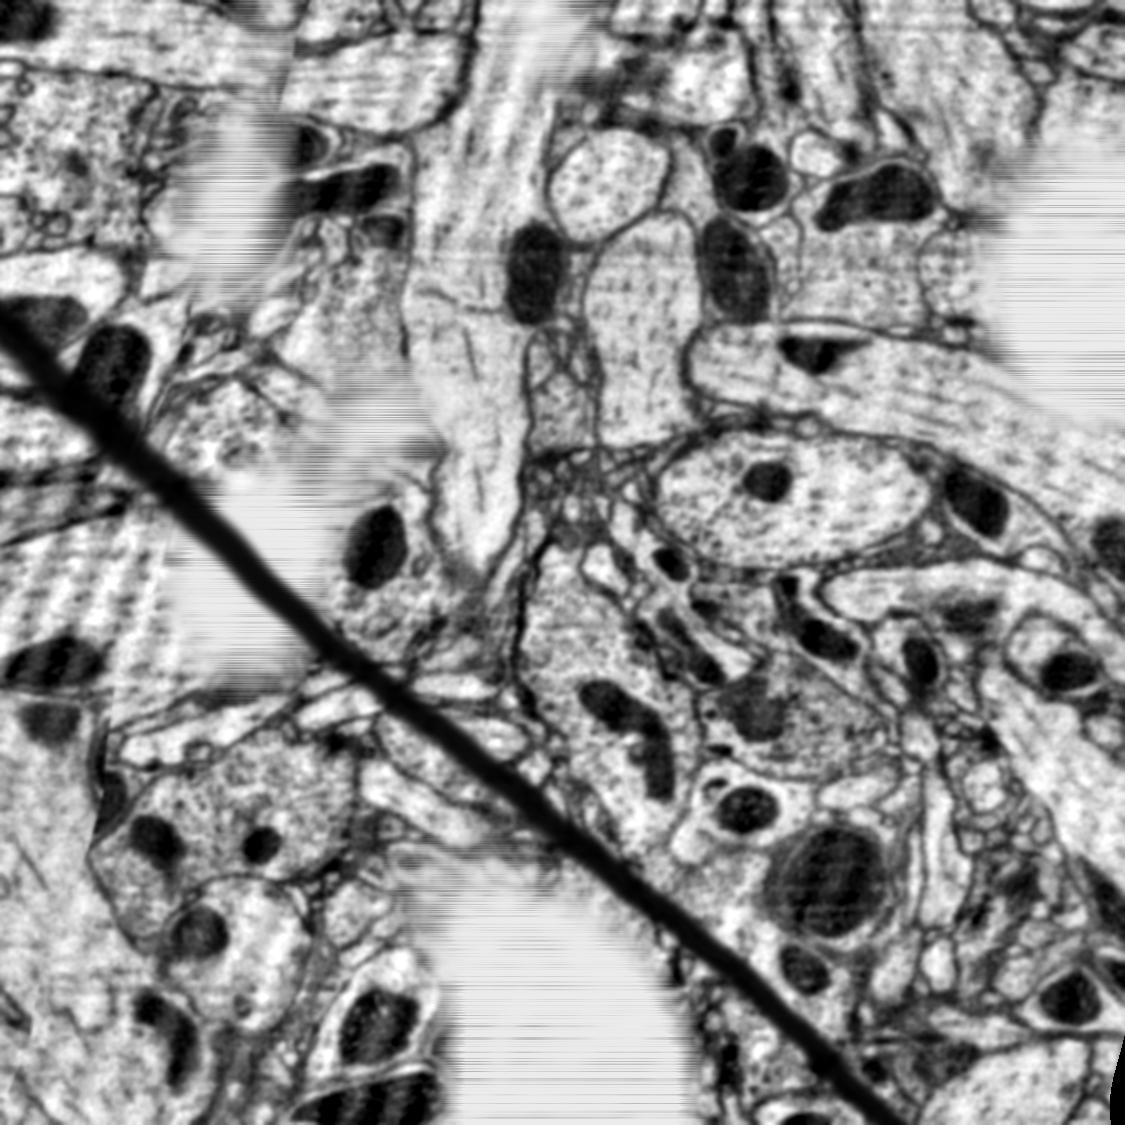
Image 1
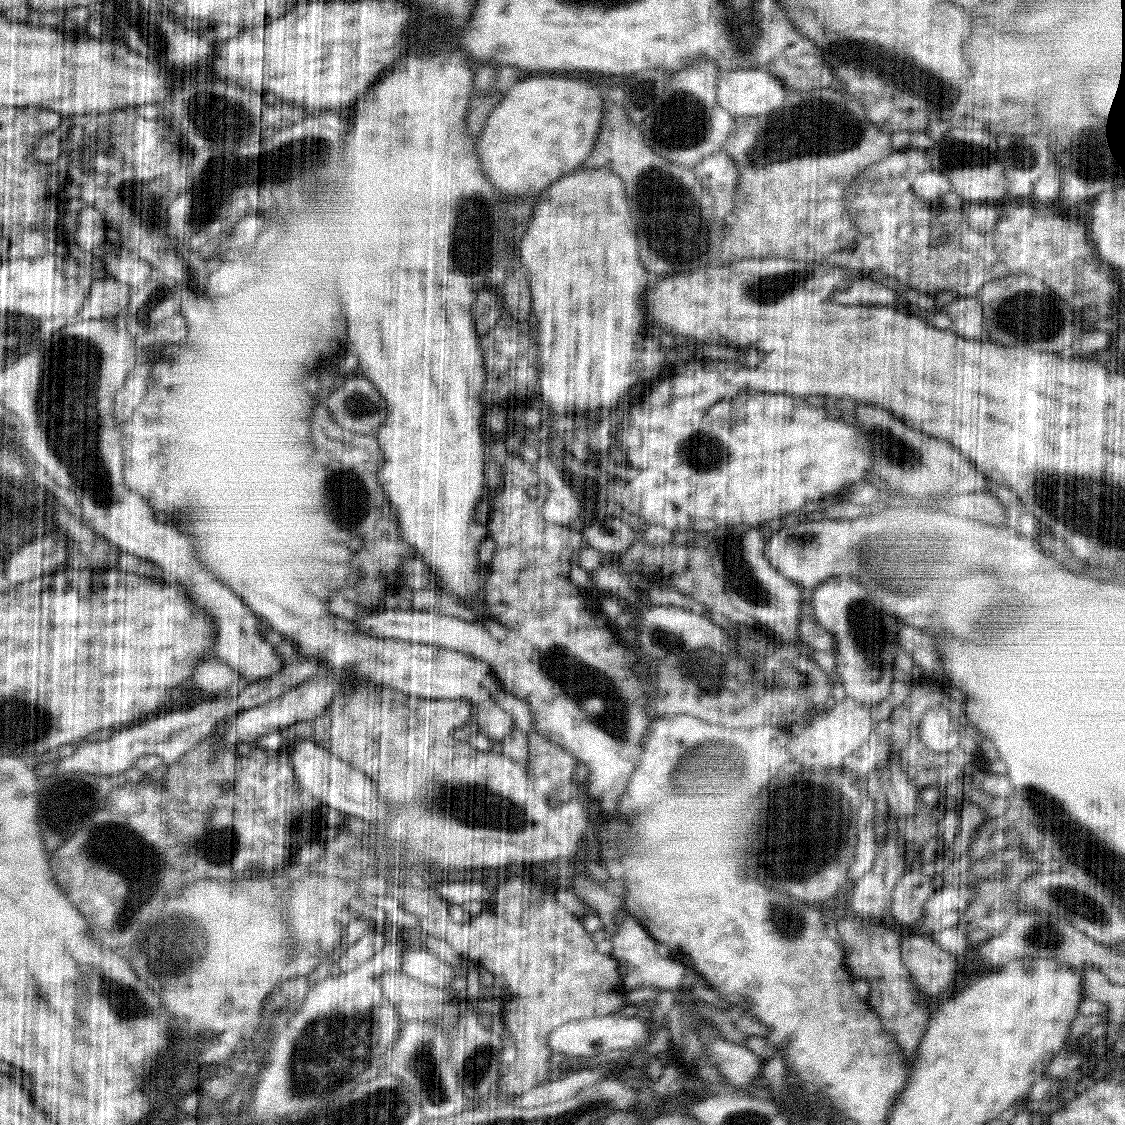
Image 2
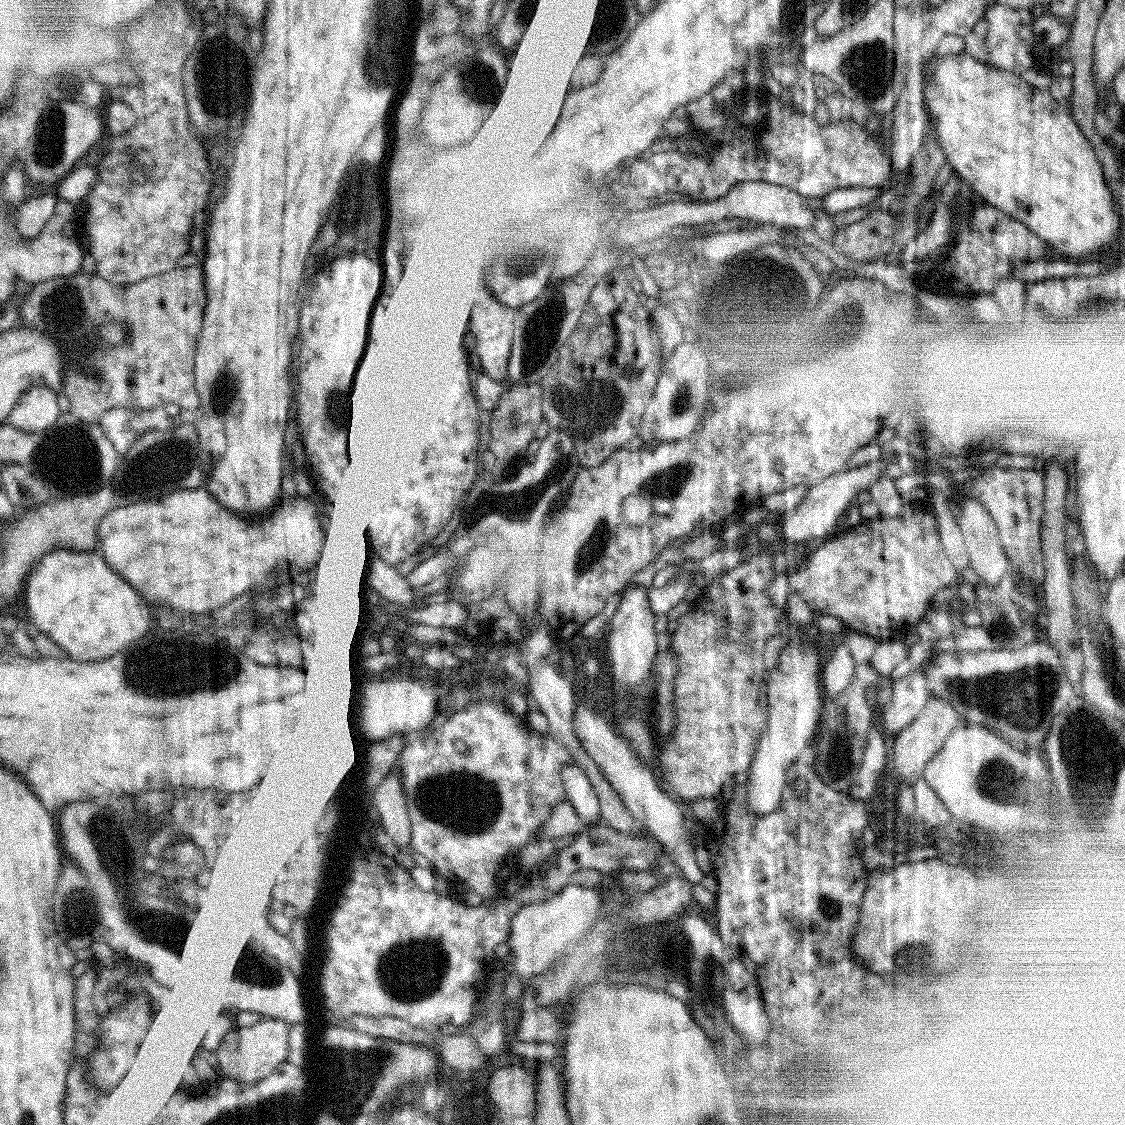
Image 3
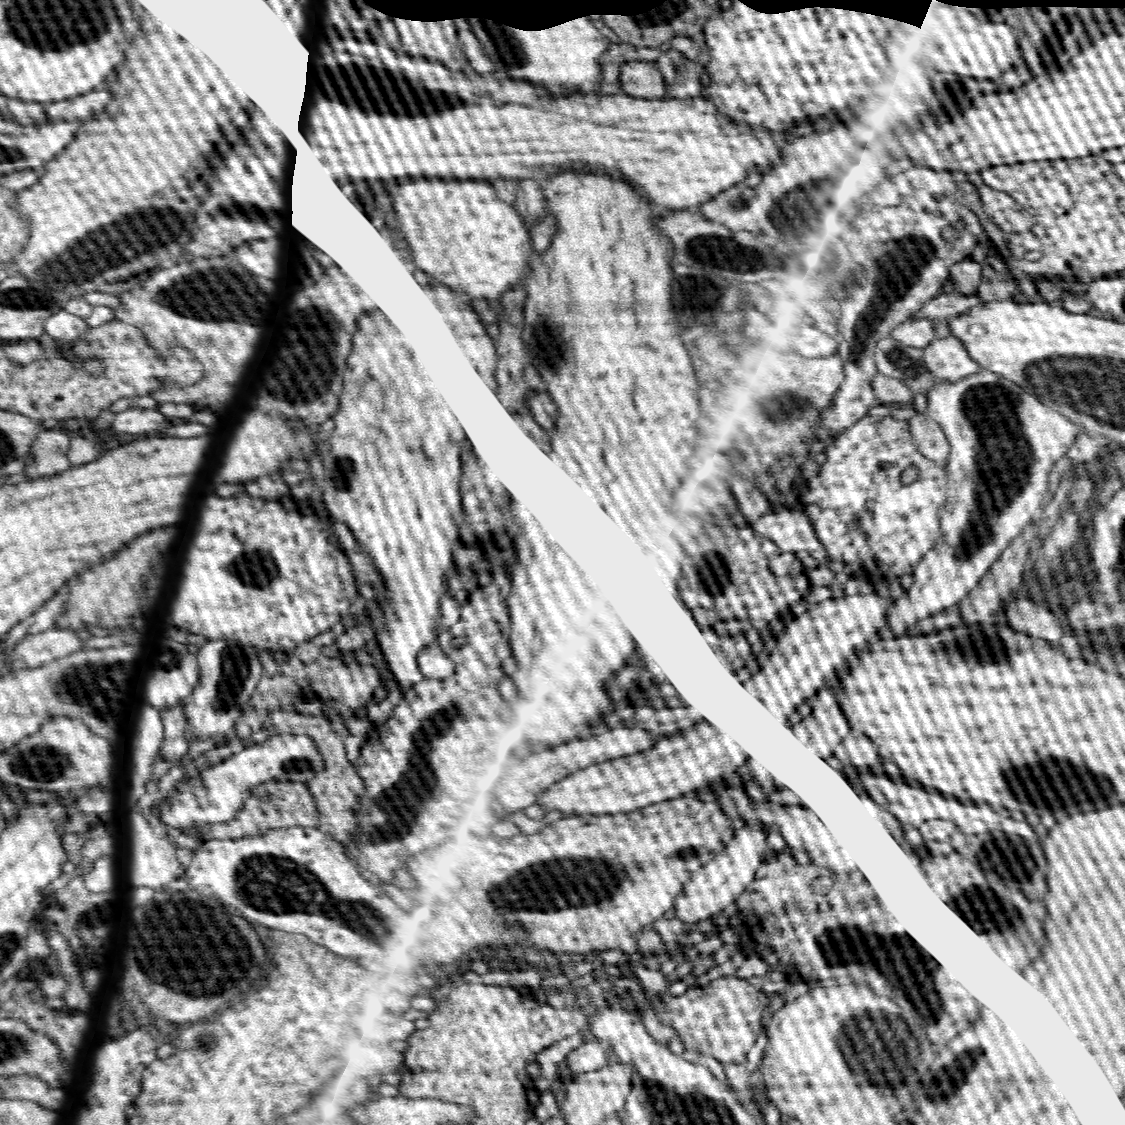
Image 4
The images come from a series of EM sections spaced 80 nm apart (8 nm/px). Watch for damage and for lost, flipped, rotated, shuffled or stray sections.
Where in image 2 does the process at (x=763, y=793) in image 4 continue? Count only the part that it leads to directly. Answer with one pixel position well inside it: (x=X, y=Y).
(x=65, y=392)

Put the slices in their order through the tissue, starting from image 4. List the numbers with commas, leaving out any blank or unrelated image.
4, 2, 1, 3

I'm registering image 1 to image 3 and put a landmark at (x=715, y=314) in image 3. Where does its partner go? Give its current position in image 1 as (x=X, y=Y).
(x=831, y=845)

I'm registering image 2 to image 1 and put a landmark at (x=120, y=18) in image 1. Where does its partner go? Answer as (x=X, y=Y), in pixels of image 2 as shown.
(x=30, y=51)

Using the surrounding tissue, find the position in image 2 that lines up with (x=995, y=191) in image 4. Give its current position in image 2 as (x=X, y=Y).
(x=44, y=135)

